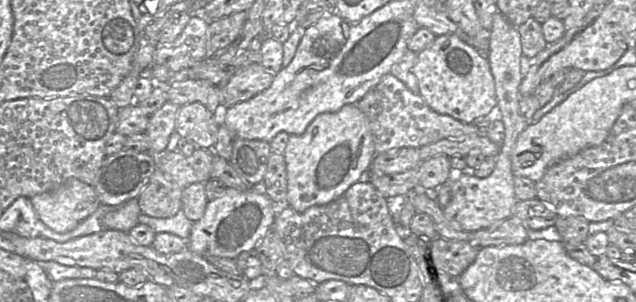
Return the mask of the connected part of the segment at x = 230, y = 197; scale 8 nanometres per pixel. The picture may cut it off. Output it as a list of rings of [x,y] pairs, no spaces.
[[[260,187],[245,191],[226,188],[220,197],[207,202],[203,216],[193,222],[187,248],[204,257],[236,259],[240,253],[254,249],[272,231],[274,220],[275,204]]]

